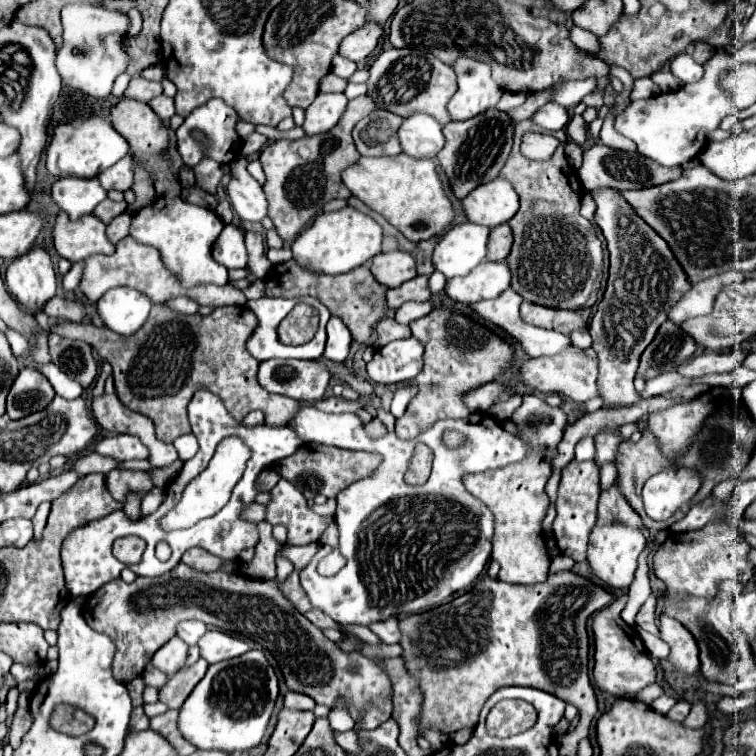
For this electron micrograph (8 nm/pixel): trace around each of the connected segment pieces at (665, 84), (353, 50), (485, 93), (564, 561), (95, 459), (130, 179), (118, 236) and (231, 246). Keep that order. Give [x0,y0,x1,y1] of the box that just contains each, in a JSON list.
[[650,70,682,92],[340,20,382,60],[448,56,504,120],[550,554,574,572],[70,452,120,476],[98,154,136,192],[106,212,132,244],[214,224,248,268]]

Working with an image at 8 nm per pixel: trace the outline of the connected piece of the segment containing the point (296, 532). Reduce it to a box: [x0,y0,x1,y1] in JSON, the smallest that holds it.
[266,478,332,546]

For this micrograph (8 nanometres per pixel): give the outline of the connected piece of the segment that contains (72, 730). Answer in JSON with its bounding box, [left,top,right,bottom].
[50,704,94,734]

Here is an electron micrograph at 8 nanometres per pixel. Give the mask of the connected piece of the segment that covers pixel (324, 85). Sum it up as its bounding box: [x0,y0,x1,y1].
[320,72,348,92]

